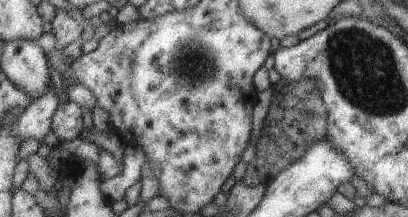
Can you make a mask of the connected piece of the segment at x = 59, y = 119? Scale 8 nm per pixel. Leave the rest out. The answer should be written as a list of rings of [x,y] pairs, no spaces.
[[[70,100],[60,103],[55,110],[52,121],[52,132],[59,141],[73,141],[80,137],[83,130],[82,109],[80,105]]]

